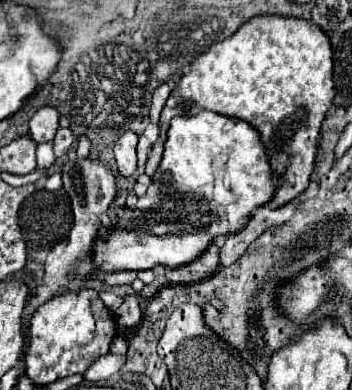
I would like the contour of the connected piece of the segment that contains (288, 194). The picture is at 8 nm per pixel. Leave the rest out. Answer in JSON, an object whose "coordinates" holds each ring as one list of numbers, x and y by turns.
{"coordinates":[[256,16,254,20,248,20,230,38,198,56,192,62,192,70,182,76,168,96,160,116,160,138,152,146,146,174,154,176,160,166,170,120,176,116,196,116,208,110,244,120,256,128,278,184,266,206,284,206,310,184,320,128,336,94,332,74,334,62,330,38,312,20,282,16]]}

